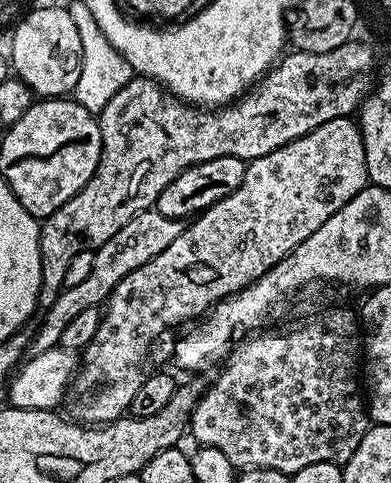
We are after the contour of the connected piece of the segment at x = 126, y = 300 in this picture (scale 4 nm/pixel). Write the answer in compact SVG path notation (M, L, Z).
M347 116L331 118L331 122L323 122L323 126L303 134L303 138L295 138L287 142L287 146L279 146L279 150L263 154L263 158L248 161L243 182L235 194L227 194L227 198L200 213L192 223L182 227L179 238L175 238L163 254L151 258L151 262L139 266L139 270L131 270L127 278L117 283L104 305L99 330L95 330L95 336L83 350L83 359L63 401L68 419L78 424L96 426L110 424L126 415L139 386L143 386L145 381L145 359L149 356L149 347L168 328L196 321L220 300L234 296L248 284L254 284L260 276L267 274L267 270L271 270L271 266L287 258L299 242L311 238L311 234L315 234L315 230L319 230L319 226L335 214L335 210L347 206L359 190L367 187L368 178L361 125Z

